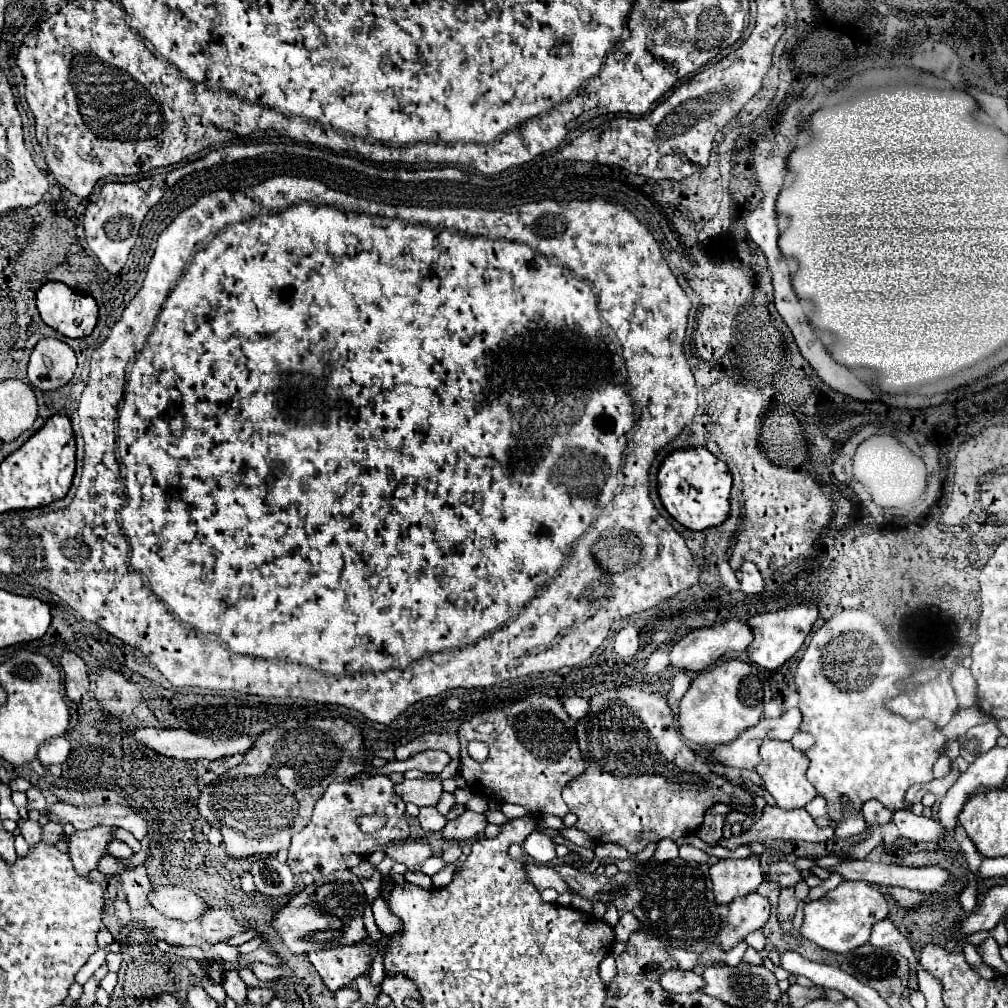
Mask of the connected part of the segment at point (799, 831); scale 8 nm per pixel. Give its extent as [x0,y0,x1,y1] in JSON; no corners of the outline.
[718,806,834,850]

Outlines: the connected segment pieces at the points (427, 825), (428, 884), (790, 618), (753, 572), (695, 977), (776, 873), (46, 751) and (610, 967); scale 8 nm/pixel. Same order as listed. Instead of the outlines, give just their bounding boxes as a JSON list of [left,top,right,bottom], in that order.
[[418,806,446,832],[404,872,434,890],[746,604,818,670],[738,562,764,594],[660,970,704,994],[764,860,800,888],[38,736,70,766],[600,956,616,986]]

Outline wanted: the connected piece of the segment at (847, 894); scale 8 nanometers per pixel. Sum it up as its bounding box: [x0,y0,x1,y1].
[802,882,888,952]

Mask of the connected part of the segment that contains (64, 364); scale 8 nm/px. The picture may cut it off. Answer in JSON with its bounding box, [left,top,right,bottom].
[28,338,76,390]

